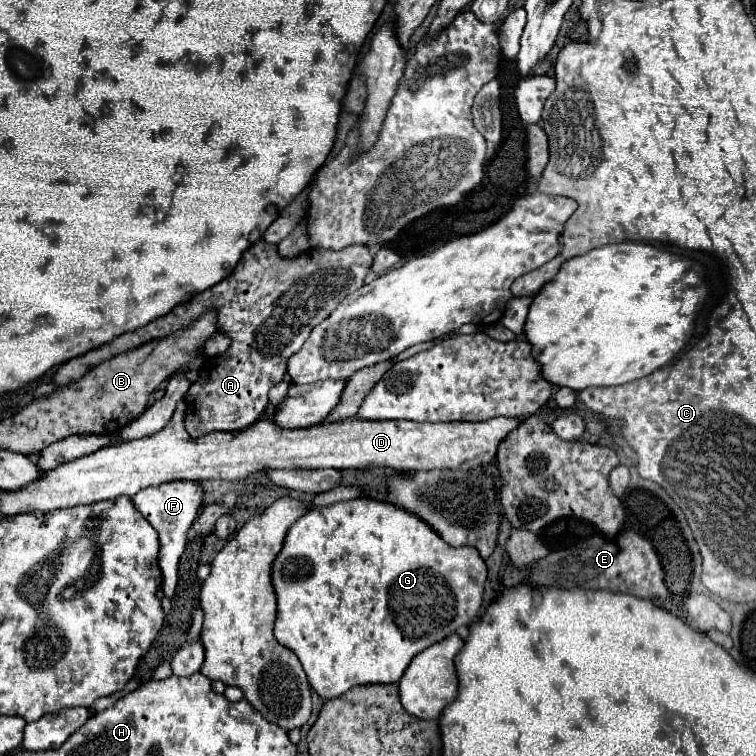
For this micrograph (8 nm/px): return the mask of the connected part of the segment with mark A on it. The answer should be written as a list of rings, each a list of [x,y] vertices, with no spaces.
[[[259,239],[243,253],[233,273],[221,283],[205,289],[203,293],[197,293],[191,297],[191,301],[177,305],[171,309],[171,313],[151,321],[149,325],[131,333],[123,333],[117,339],[67,361],[55,373],[53,383],[55,387],[69,385],[103,359],[111,359],[117,353],[183,329],[183,325],[189,325],[207,309],[217,307],[217,327],[221,333],[229,335],[233,343],[223,355],[209,357],[201,365],[199,379],[185,395],[185,429],[193,439],[213,431],[243,431],[263,415],[269,403],[267,393],[275,383],[283,379],[287,359],[303,347],[317,323],[335,311],[335,307],[349,293],[363,285],[363,277],[369,273],[371,263],[373,257],[365,245],[349,245],[341,251],[309,249],[295,259],[283,261],[275,245]]]

